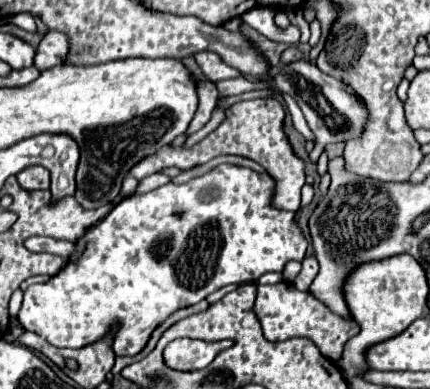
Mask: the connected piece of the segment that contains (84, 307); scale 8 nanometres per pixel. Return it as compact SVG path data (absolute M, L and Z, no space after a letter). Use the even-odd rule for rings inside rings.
M218 165L216 169L212 169L210 173L192 179L190 183L184 185L176 185L176 183L168 183L162 185L150 193L134 193L126 199L122 199L96 227L90 227L90 231L84 233L84 237L80 237L76 241L76 251L72 253L68 265L54 277L50 277L50 281L42 283L42 285L30 285L24 293L24 303L22 309L18 313L18 321L26 331L32 331L36 335L40 335L42 339L46 339L48 343L56 345L56 347L86 347L94 341L100 341L102 337L106 337L114 325L118 325L118 331L112 335L112 349L116 355L136 355L144 349L144 345L148 343L152 331L164 323L174 311L182 309L182 307L190 307L196 305L198 301L206 299L212 291L218 291L224 285L230 283L244 283L244 281L256 281L260 275L268 273L268 271L282 271L284 265L288 261L302 261L308 249L308 241L302 233L302 229L296 223L296 213L290 211L280 211L272 207L272 195L275 190L275 181L267 173L256 173L252 169L246 167L236 167L236 165Z

